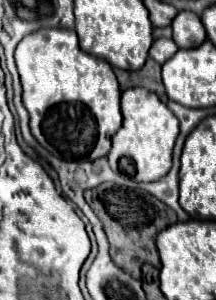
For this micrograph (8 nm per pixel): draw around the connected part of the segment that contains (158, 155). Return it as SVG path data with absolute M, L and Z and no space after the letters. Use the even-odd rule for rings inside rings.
M127 88L121 94L123 126L113 136L111 152L107 154L113 172L123 172L135 182L153 182L165 176L171 168L173 144L179 134L177 116L147 88Z

